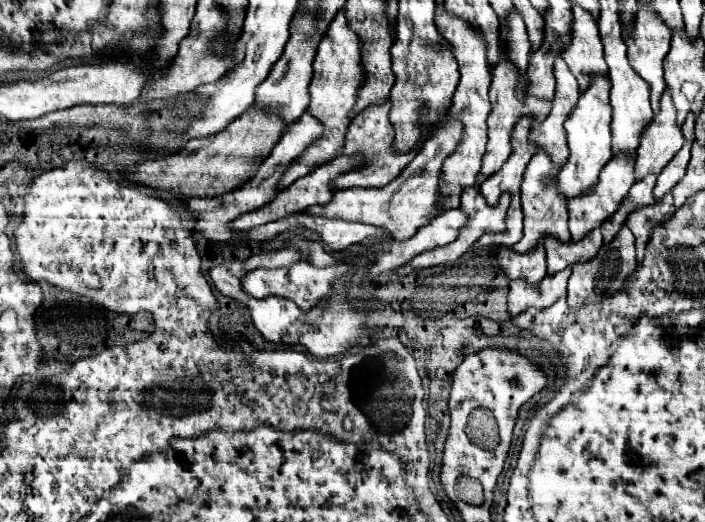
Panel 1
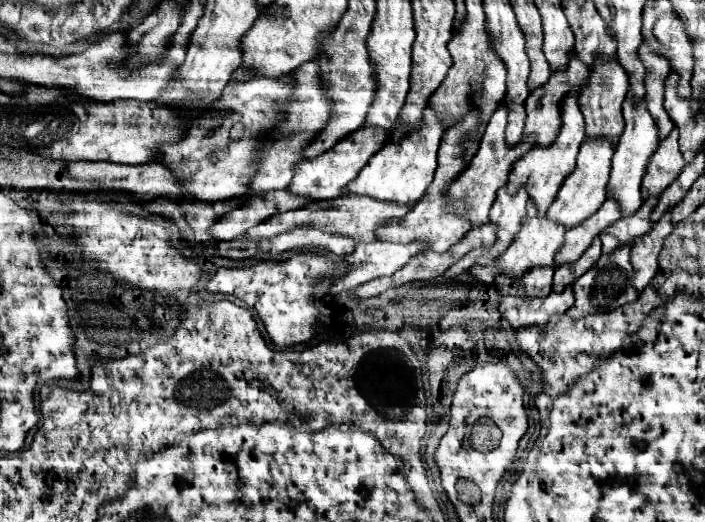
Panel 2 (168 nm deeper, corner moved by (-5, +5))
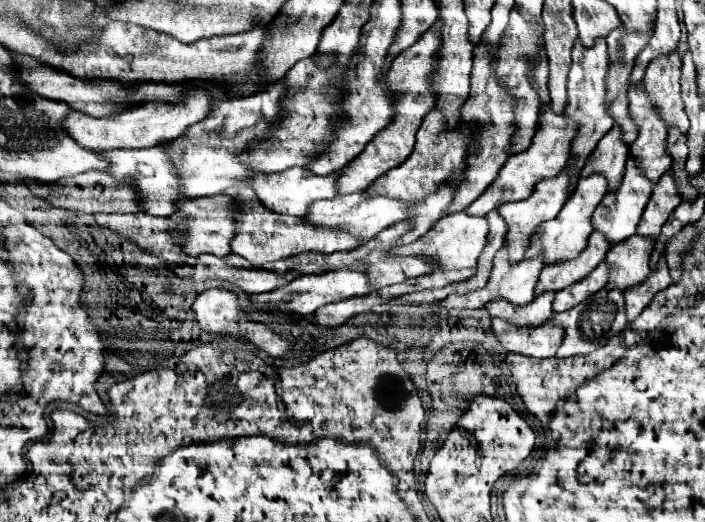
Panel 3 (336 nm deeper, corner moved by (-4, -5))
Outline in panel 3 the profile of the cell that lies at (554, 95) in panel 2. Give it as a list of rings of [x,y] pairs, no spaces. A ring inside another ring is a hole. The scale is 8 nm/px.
[[[543,106],[541,114],[539,114],[537,132],[531,138],[531,146],[523,152],[513,154],[505,162],[503,170],[499,172],[499,178],[469,206],[467,214],[485,216],[489,210],[493,210],[505,202],[515,202],[515,200],[527,198],[531,194],[535,182],[561,172],[561,168],[567,162],[567,156],[571,156],[571,140],[575,138],[575,134],[577,134],[577,124],[571,122],[571,118],[567,114],[555,114],[549,106]]]

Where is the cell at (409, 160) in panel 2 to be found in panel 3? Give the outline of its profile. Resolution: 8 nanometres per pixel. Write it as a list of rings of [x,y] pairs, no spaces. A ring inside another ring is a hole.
[[[355,192],[355,194],[347,194],[347,196],[335,196],[333,200],[319,200],[313,202],[307,214],[307,220],[313,224],[321,224],[321,226],[329,226],[329,228],[347,228],[353,234],[357,234],[361,238],[361,242],[371,240],[377,232],[381,232],[383,228],[407,220],[411,216],[411,206],[415,206],[415,202],[401,202],[397,198],[389,198],[389,196],[369,196],[367,192]]]

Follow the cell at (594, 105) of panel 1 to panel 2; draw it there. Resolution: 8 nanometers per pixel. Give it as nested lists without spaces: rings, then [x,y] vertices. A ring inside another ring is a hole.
[[[586,140],[580,146],[576,170],[562,184],[562,188],[560,188],[556,200],[552,202],[552,206],[548,208],[546,216],[550,220],[562,224],[568,230],[578,226],[588,216],[592,216],[600,208],[600,204],[604,204],[604,200],[606,200],[606,184],[608,184],[608,176],[610,176],[612,154],[614,154],[614,150],[606,140]]]

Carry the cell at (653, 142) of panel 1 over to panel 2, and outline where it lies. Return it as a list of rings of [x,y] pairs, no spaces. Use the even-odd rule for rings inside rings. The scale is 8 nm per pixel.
[[[674,128],[670,136],[658,144],[658,150],[648,164],[648,172],[642,180],[644,200],[648,200],[650,196],[658,198],[680,176],[684,164],[686,162],[678,150],[678,132]]]

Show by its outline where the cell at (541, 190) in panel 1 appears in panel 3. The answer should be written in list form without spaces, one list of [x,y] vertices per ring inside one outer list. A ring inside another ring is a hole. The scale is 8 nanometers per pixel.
[[[495,256],[493,272],[491,272],[491,278],[489,278],[485,288],[479,288],[479,290],[473,290],[467,294],[451,294],[439,306],[445,306],[445,308],[481,308],[493,298],[505,298],[505,300],[519,304],[519,306],[529,304],[535,298],[535,282],[539,280],[543,266],[545,266],[543,258],[527,258],[527,260],[521,260],[517,264],[509,264],[503,258]]]

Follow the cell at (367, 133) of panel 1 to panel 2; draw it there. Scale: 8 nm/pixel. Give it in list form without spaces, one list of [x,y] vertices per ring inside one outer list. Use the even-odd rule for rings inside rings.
[[[358,128],[356,132],[348,134],[344,140],[340,140],[334,148],[330,148],[322,156],[314,160],[302,160],[300,164],[296,164],[294,178],[288,190],[296,196],[302,196],[314,202],[340,196],[342,188],[348,182],[352,182],[360,174],[360,168],[364,168],[364,164],[382,148],[384,140],[386,140],[386,130],[382,128]]]

